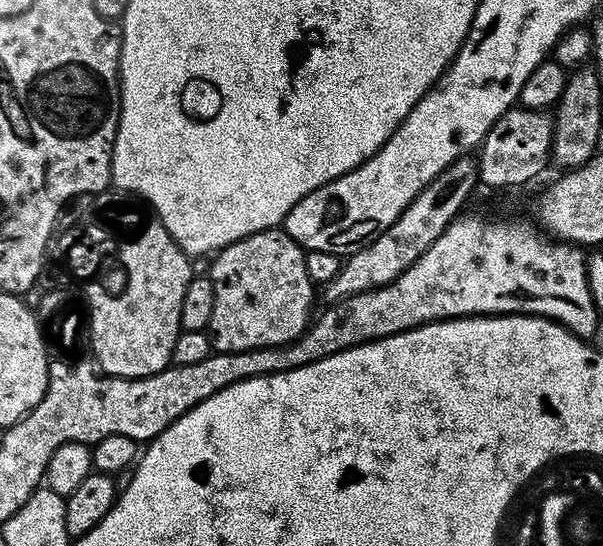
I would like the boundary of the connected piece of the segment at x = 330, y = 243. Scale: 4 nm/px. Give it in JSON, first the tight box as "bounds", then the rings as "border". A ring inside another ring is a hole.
{"bounds":[284,179,392,259],"border":[[[340,179],[304,198],[284,224],[284,230],[305,252],[335,255],[341,259],[356,255],[392,227],[390,223],[368,223],[368,215],[340,215]]]}

